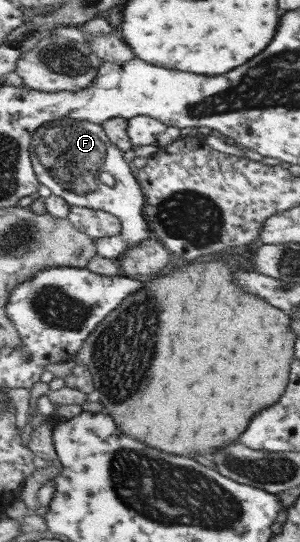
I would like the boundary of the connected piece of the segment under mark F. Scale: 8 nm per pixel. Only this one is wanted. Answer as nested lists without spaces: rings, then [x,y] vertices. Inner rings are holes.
[[[71,117],[47,123],[34,134],[31,154],[40,182],[53,194],[67,199],[73,206],[112,213],[124,223],[124,232],[119,236],[96,238],[99,255],[122,260],[126,251],[154,237],[146,213],[147,193],[124,159],[124,151],[110,139],[104,124],[76,121]]]

